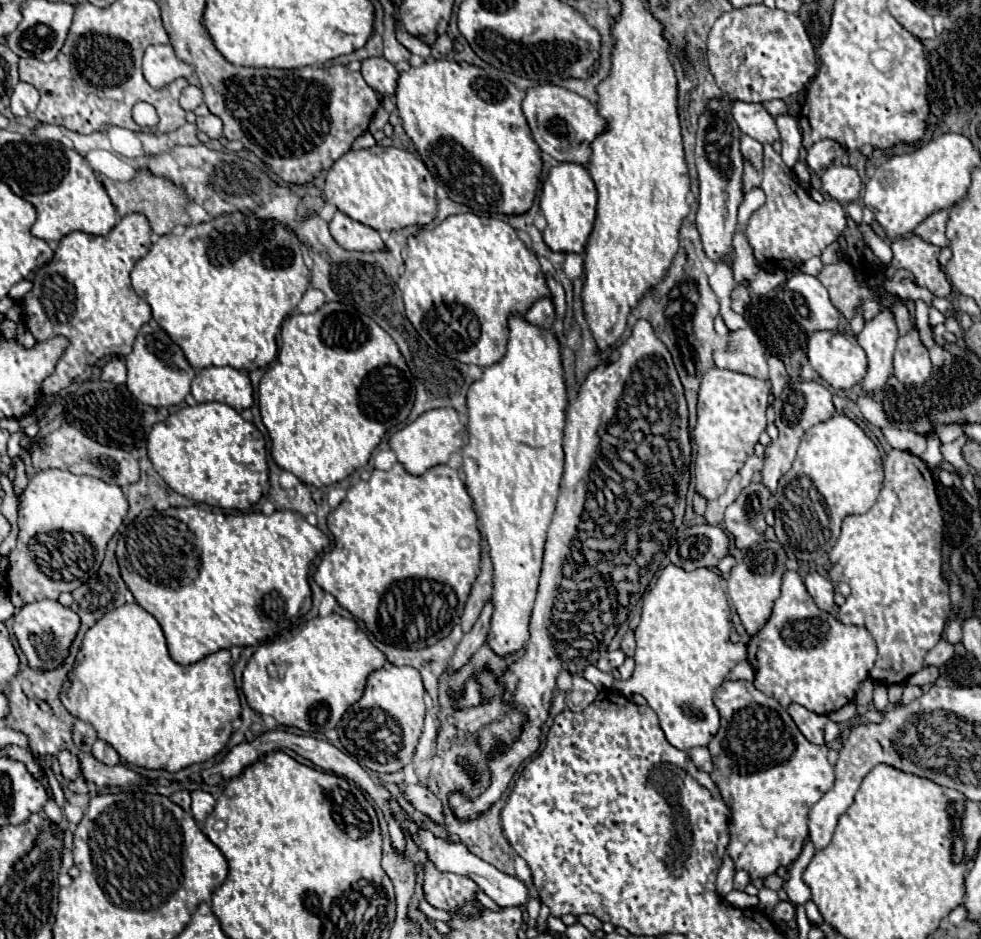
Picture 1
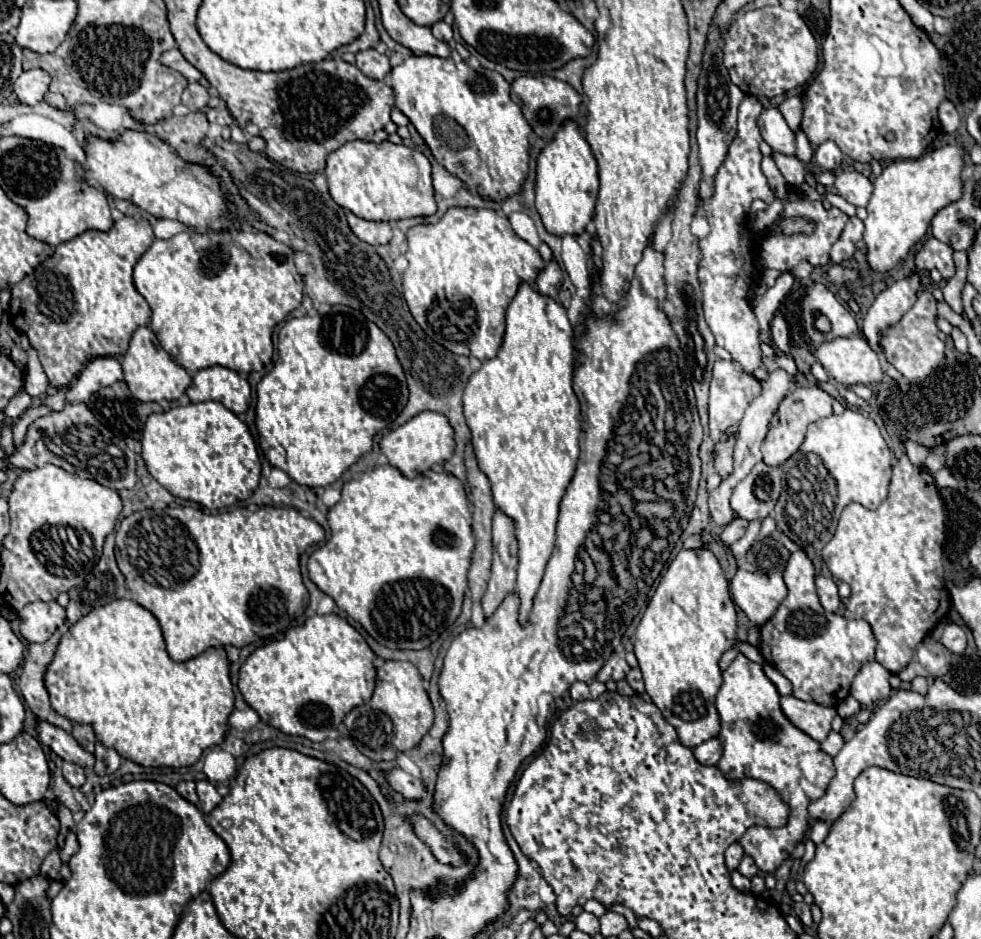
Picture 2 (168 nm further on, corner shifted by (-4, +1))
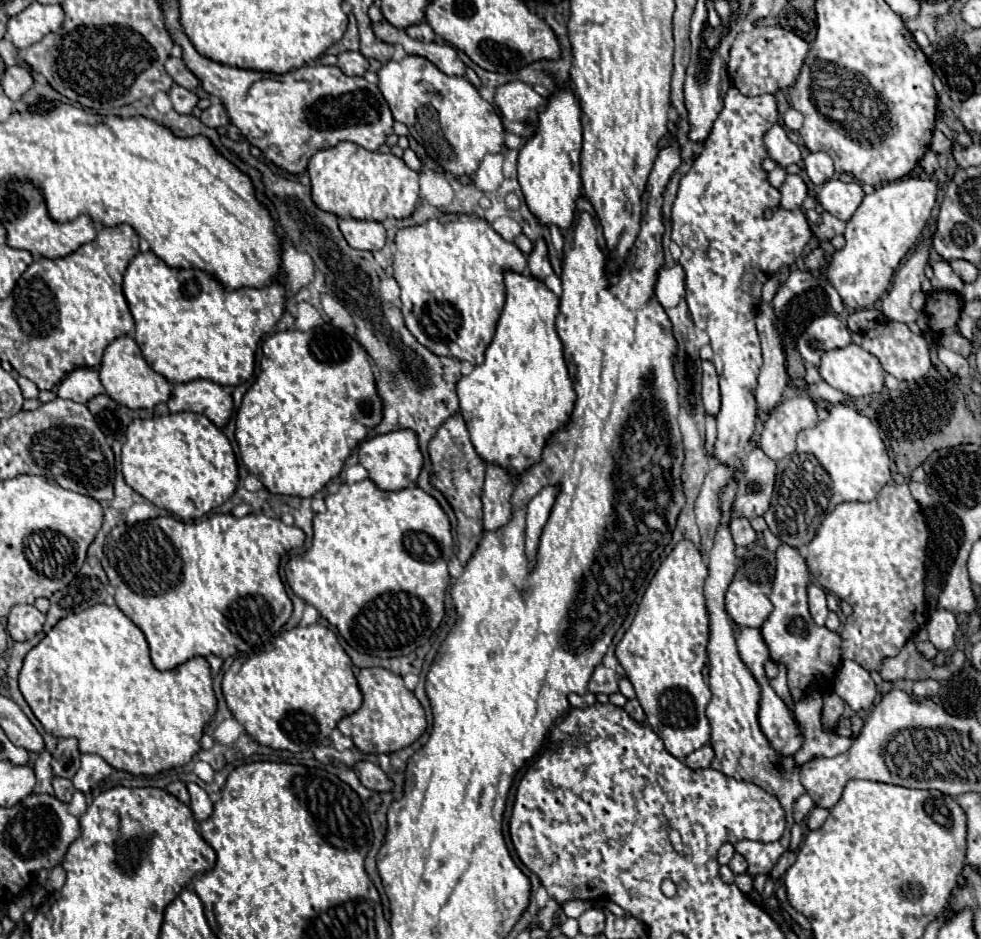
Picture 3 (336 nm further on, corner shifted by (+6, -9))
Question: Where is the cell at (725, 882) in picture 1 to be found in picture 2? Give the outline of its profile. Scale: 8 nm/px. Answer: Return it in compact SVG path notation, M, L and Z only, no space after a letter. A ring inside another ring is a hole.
M731 843L729 849L725 851L725 863L727 863L727 869L729 871L735 871L737 865L741 863L743 859L743 849L739 847L739 843Z

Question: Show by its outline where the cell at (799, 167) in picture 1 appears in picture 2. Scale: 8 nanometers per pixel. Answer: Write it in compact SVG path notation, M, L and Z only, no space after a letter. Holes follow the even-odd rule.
M803 131L797 133L797 153L795 153L795 157L797 157L799 161L803 161L803 163L809 163L811 157L813 157L813 149L811 149L811 145L807 143L807 137L803 135Z

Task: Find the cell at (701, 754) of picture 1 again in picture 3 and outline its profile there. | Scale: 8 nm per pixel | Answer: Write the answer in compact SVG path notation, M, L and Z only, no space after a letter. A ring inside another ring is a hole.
M703 745L701 749L697 749L685 757L685 765L691 769L705 769L711 765L713 757L715 757L715 753L713 753L711 745Z

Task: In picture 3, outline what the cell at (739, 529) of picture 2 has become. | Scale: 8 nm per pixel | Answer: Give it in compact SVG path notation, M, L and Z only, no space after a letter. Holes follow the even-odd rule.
M735 517L731 521L731 535L733 535L735 545L741 545L741 547L749 547L757 537L755 529L751 527L749 519L745 519L745 517Z

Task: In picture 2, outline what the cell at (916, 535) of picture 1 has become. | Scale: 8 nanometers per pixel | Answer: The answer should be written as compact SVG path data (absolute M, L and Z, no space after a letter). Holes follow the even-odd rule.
M907 455L893 465L889 495L875 511L867 511L859 503L851 503L839 517L833 539L823 547L821 557L827 563L833 579L845 581L851 587L851 597L845 605L845 619L865 619L877 637L877 663L891 673L901 673L913 659L915 647L931 635L931 629L945 619L951 609L949 593L943 583L943 541L945 541L945 511L937 493L935 481L925 467L917 467Z

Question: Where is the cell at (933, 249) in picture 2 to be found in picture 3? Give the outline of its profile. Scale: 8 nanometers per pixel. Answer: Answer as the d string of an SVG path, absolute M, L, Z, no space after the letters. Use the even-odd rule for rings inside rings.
M937 261L933 263L933 289L941 291L941 289L953 289L953 291L961 291L963 289L963 281L953 273L953 269L949 267L947 261Z

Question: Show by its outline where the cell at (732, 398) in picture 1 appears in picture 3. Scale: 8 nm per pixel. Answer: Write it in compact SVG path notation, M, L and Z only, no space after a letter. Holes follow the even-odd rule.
M703 361L703 403L705 403L705 411L711 415L715 415L721 405L719 381L711 361Z

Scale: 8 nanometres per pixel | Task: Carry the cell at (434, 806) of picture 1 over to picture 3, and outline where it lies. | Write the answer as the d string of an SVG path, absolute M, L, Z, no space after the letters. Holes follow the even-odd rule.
M359 761L355 763L355 771L359 775L359 781L373 791L391 791L393 789L393 781L381 771L379 765L371 763L371 761Z

